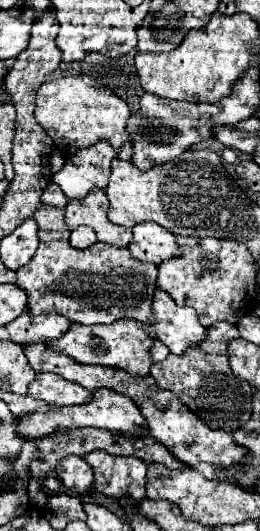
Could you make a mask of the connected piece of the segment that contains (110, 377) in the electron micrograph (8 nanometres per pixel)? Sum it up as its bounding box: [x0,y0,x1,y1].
[22,341,242,479]

